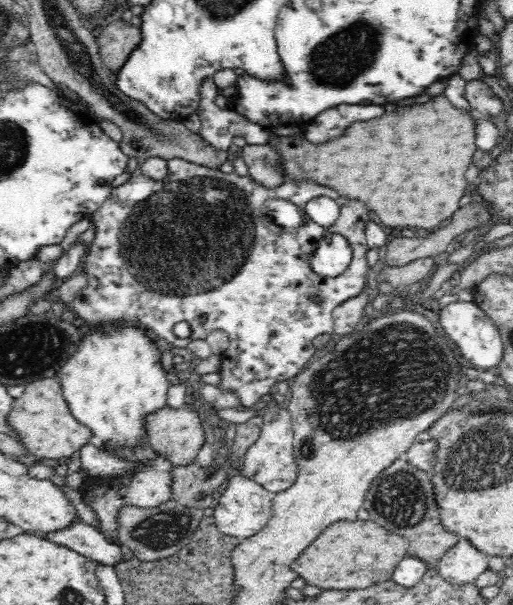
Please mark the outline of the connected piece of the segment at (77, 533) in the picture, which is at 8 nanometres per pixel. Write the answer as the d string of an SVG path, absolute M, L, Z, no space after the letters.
M81 519L50 534L41 534L40 537L68 547L98 565L116 567L124 561L120 547L108 542L96 528Z

